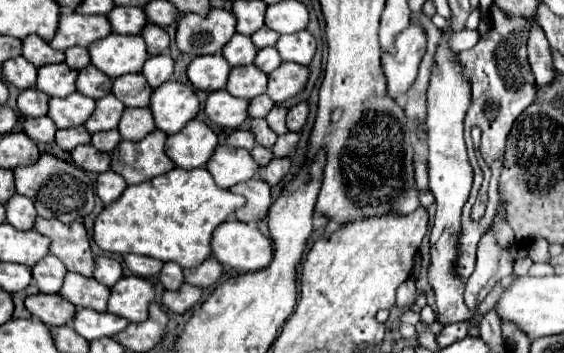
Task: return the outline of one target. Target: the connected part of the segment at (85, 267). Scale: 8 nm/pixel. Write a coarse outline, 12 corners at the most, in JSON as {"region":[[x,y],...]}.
{"region":[[36,218],[52,240],[50,254],[70,272],[92,276],[94,256],[84,224]]}

